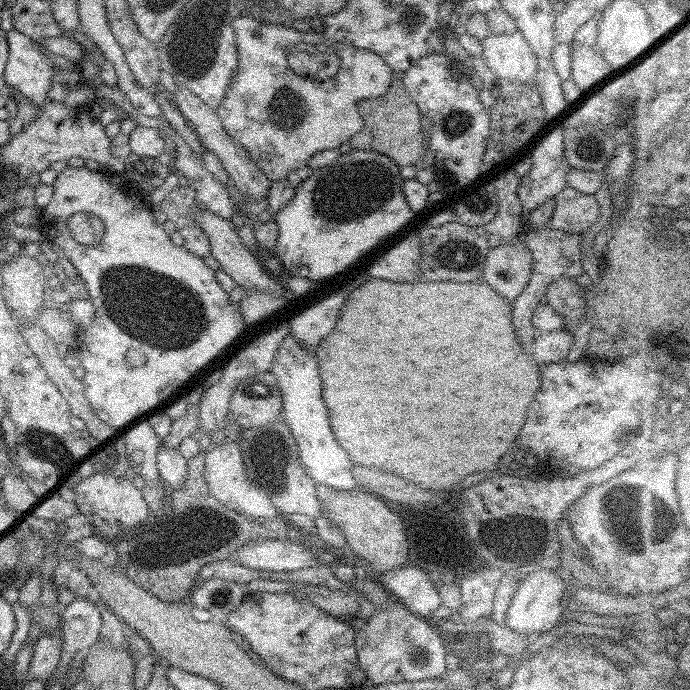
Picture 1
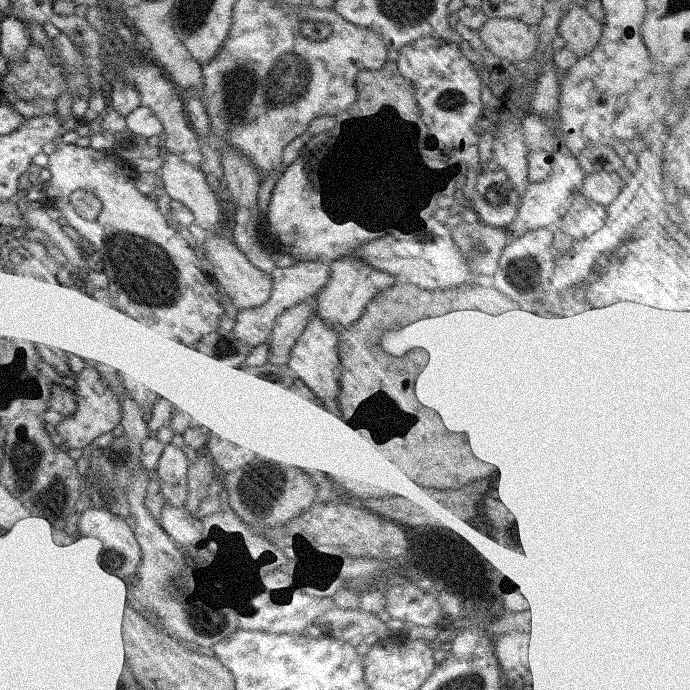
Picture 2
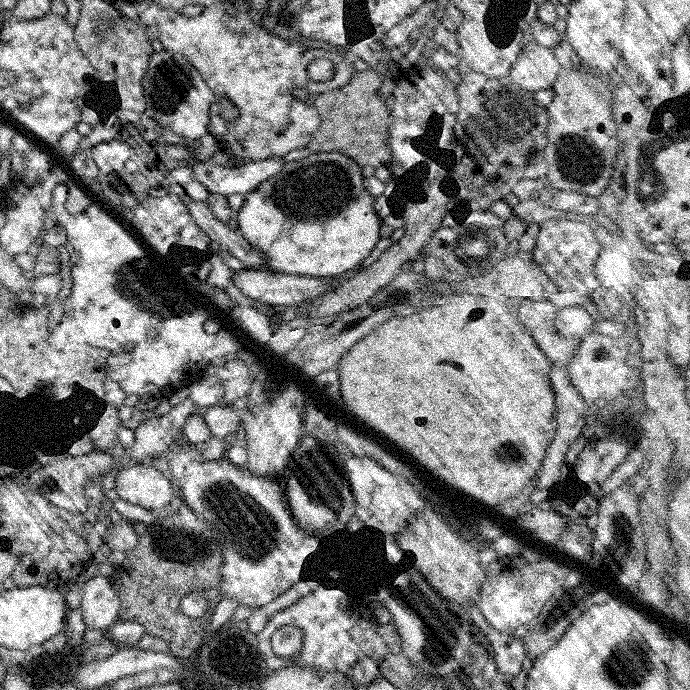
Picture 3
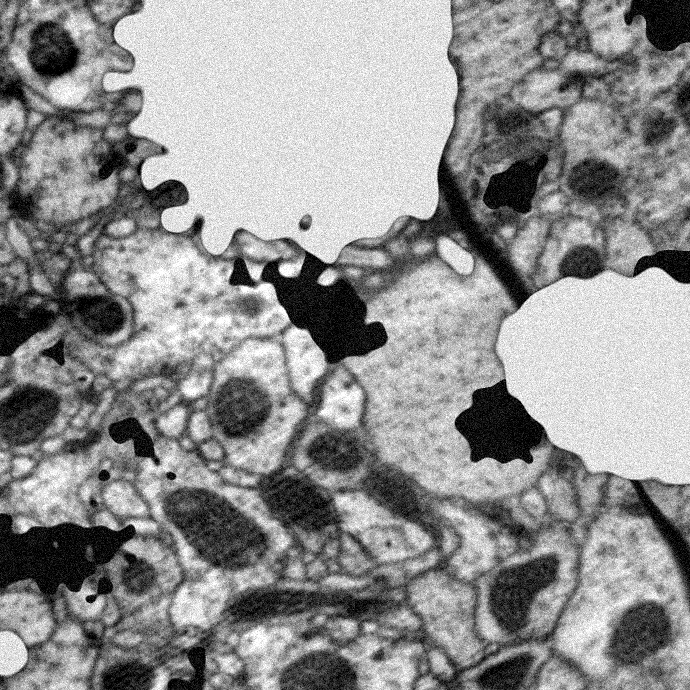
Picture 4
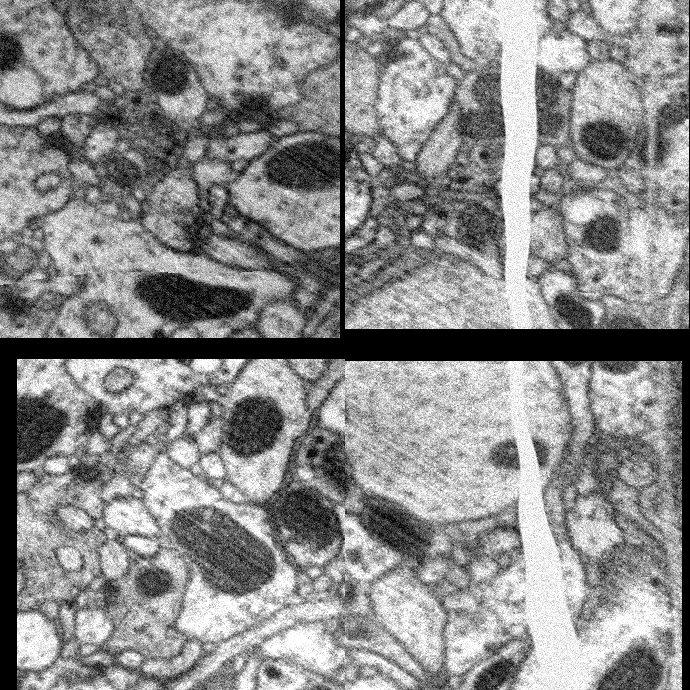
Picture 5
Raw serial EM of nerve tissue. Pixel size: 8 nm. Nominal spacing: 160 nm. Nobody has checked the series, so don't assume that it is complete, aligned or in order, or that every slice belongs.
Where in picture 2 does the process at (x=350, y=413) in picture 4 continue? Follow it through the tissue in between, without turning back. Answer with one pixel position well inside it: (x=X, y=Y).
(x=353, y=285)

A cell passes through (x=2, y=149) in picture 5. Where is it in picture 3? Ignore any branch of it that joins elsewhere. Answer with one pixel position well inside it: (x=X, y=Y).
(x=44, y=168)

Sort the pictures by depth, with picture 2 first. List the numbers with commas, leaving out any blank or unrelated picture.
2, 1, 3, 5, 4

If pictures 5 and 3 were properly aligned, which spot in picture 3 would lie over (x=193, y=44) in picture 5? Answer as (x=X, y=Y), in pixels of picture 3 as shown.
(x=201, y=68)

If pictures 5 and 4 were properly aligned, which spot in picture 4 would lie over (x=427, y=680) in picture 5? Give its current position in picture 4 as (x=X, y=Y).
(x=451, y=656)

